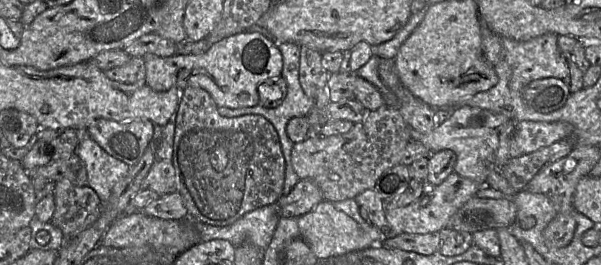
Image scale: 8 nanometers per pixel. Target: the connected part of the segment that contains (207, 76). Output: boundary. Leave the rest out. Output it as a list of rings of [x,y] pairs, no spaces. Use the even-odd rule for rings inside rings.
[[[242,32],[214,43],[209,50],[198,55],[179,55],[159,57],[147,54],[143,57],[146,65],[146,84],[154,91],[163,92],[176,86],[180,90],[187,87],[200,87],[207,91],[218,107],[232,109],[253,107],[259,103],[258,87],[266,80],[277,78],[282,74],[283,58],[271,37],[259,32]]]

